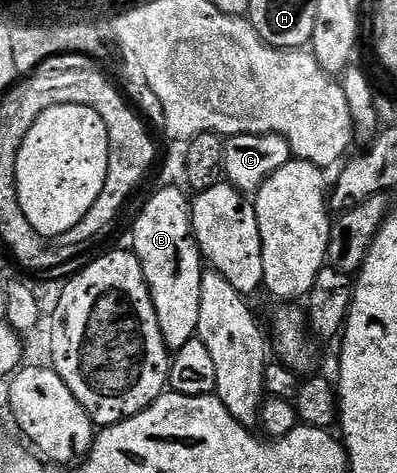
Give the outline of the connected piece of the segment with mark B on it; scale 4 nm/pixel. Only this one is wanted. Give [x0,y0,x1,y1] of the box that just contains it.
[131,188,203,350]

